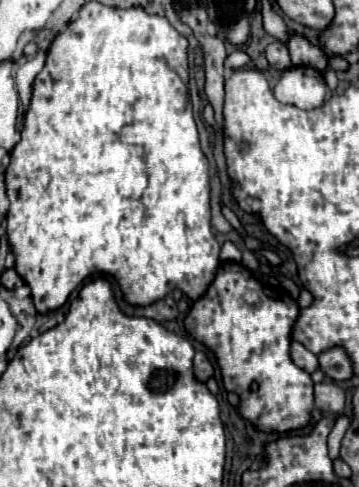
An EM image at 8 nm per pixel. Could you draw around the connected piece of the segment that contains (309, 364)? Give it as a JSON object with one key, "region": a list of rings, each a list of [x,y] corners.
{"region":[[[293,342],[291,344],[291,360],[295,366],[299,366],[301,370],[305,370],[307,374],[315,372],[319,368],[319,362],[317,362],[317,356],[313,352],[309,352],[303,344],[299,342]]]}

